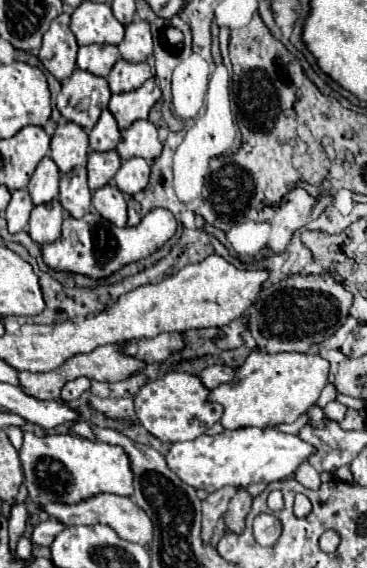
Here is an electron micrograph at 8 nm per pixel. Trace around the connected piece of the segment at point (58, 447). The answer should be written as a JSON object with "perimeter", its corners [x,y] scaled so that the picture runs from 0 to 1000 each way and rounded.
{"perimeter":[[[65,761],[54,813],[82,877],[114,887],[120,884],[207,887],[278,866],[322,873],[354,873],[365,866],[360,827],[338,792],[327,785],[300,785],[207,764],[98,768],[93,761]]]}

